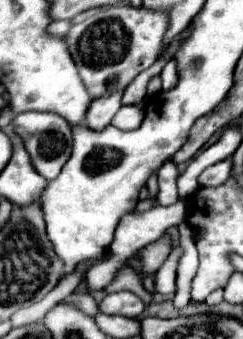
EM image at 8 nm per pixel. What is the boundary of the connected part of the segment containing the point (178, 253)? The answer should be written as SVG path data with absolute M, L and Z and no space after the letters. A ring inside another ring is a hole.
M176 246L172 250L172 254L168 256L168 260L162 264L160 272L154 274L158 294L174 294L176 292L176 266L178 266L178 260L182 258L182 254L184 254L184 250L180 246Z

